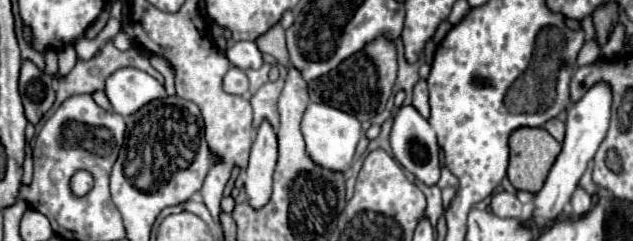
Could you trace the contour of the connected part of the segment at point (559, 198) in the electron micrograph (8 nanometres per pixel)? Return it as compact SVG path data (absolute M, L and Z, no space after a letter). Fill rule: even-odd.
M597 82L583 94L581 100L573 102L573 106L567 110L567 134L563 140L563 148L547 176L545 186L535 194L533 216L543 216L547 222L561 216L563 206L571 200L571 194L575 192L579 178L587 168L587 162L595 156L599 144L607 134L611 118L611 100L611 86L607 82Z

